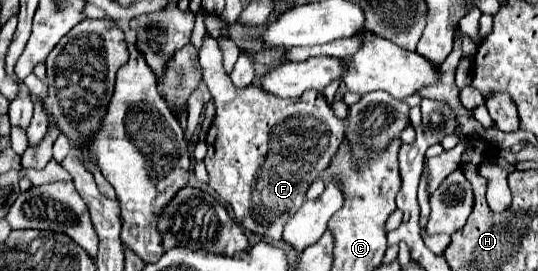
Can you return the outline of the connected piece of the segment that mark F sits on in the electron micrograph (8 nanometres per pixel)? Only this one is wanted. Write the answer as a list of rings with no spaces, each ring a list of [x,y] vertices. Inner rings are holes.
[[[208,38],[204,42],[200,50],[200,66],[204,72],[204,84],[208,86],[216,104],[216,116],[206,134],[208,154],[204,164],[210,174],[208,186],[214,188],[214,192],[232,206],[236,220],[244,228],[254,234],[280,240],[288,218],[300,210],[308,186],[320,178],[322,170],[326,170],[328,162],[332,162],[332,154],[336,154],[340,148],[344,138],[344,122],[332,114],[324,96],[316,90],[308,90],[300,98],[284,100],[272,94],[264,94],[258,84],[250,84],[248,88],[234,88],[230,76],[224,72],[222,52],[216,38]]]

